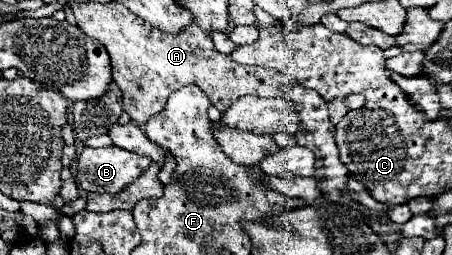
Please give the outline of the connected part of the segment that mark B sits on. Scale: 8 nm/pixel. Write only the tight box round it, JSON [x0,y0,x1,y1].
[77,145,149,193]

